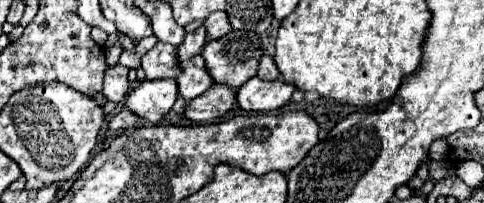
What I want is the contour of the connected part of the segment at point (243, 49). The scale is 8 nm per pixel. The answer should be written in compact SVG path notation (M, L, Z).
M231 30L219 40L209 40L201 50L211 78L217 84L227 84L233 90L257 74L261 54L263 50L259 38L239 30Z

